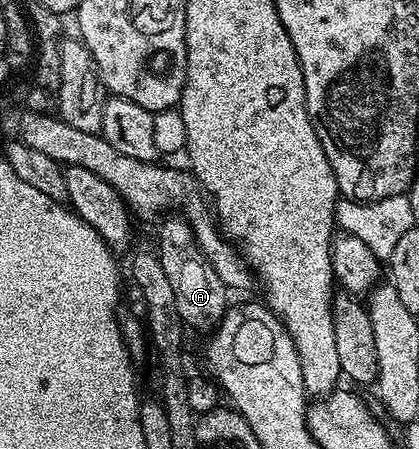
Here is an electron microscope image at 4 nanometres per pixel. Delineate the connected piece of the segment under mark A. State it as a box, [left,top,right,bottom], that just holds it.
[157,216,229,330]

